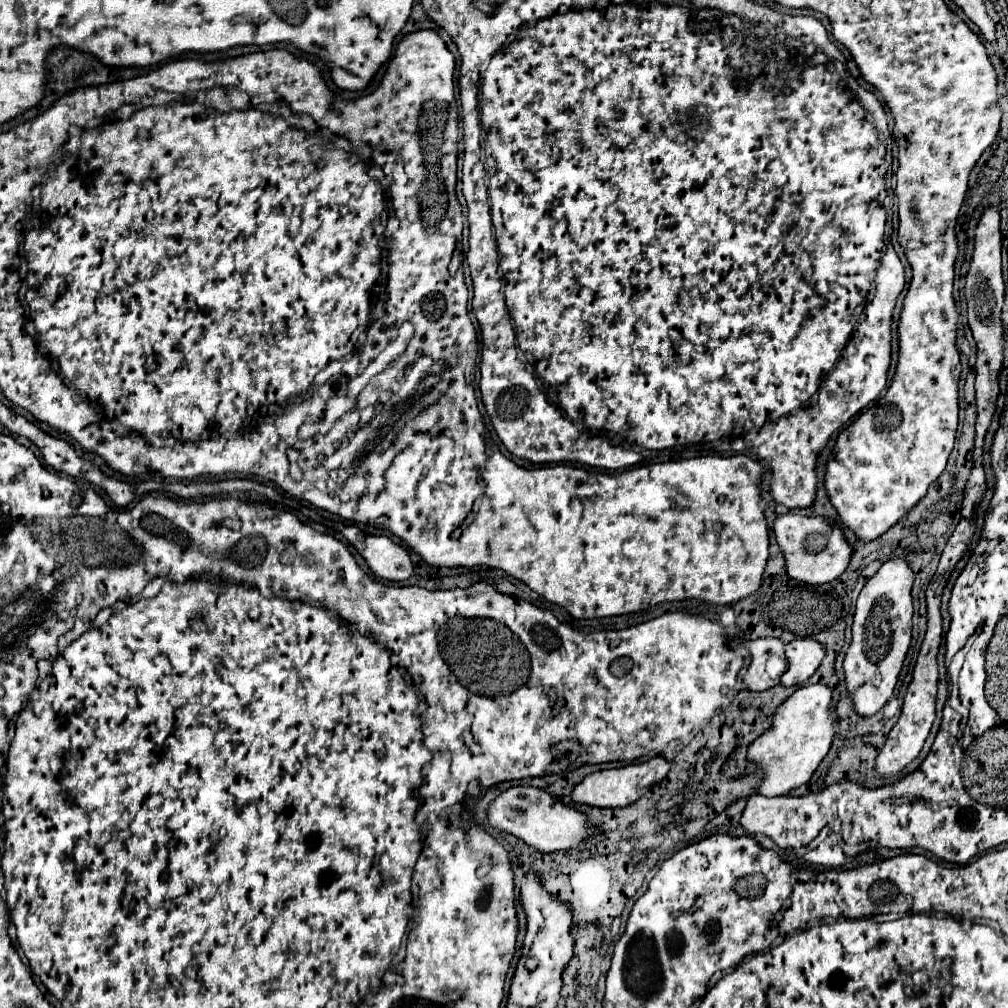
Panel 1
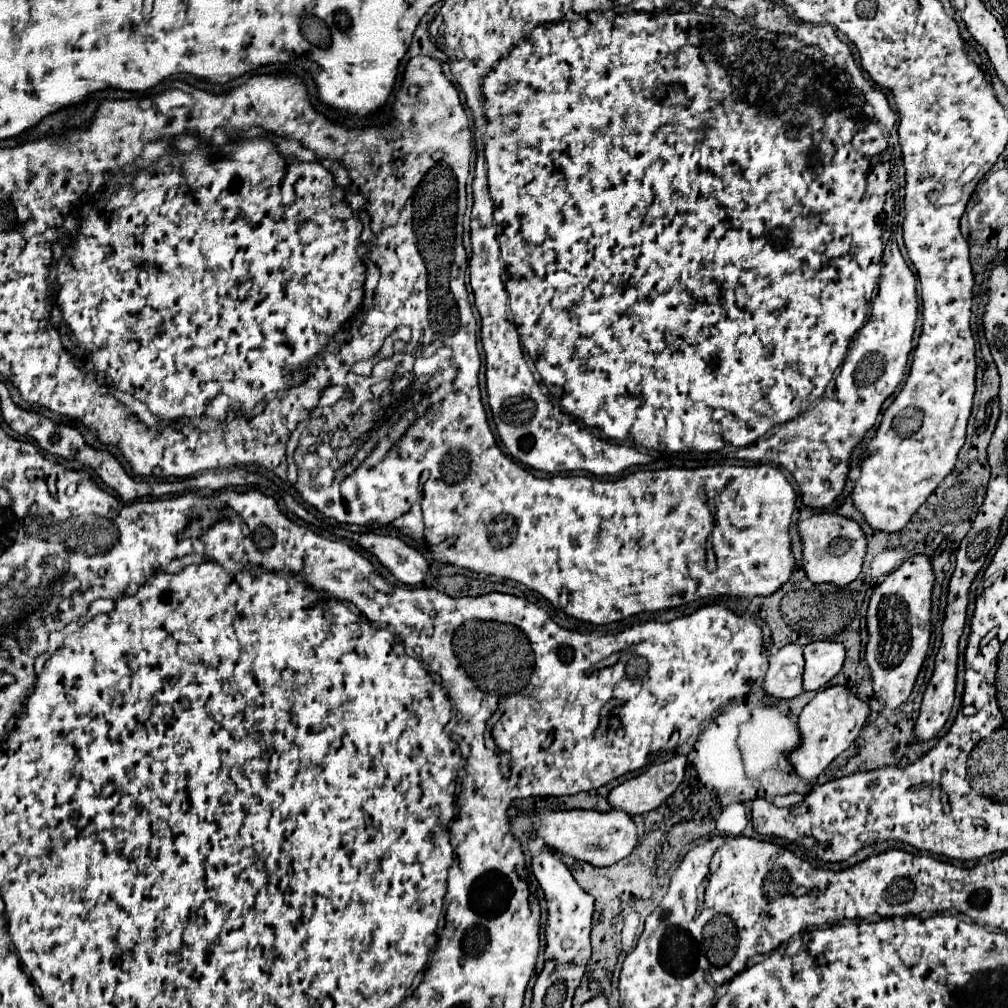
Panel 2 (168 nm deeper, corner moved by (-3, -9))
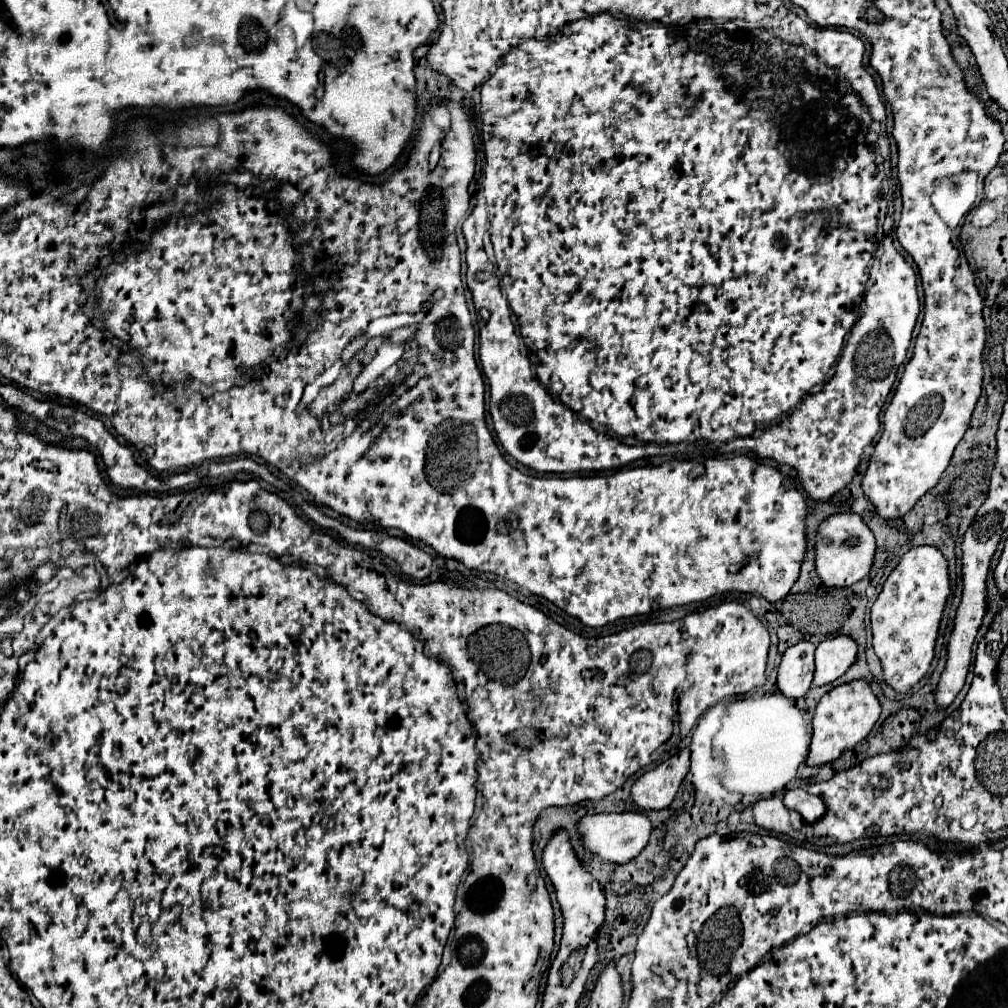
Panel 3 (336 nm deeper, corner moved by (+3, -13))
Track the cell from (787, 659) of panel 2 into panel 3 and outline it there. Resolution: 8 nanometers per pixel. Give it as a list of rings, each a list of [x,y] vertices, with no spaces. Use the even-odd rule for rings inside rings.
[[[800,641],[782,653],[778,663],[778,689],[788,699],[804,697],[810,689],[814,673],[814,649],[814,643]]]

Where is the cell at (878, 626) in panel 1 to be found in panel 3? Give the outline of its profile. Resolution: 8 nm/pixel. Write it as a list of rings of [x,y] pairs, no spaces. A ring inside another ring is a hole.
[[[922,545],[902,557],[870,607],[872,647],[882,663],[884,683],[896,693],[908,693],[926,675],[934,657],[934,643],[948,593],[950,579],[946,559],[936,547]]]

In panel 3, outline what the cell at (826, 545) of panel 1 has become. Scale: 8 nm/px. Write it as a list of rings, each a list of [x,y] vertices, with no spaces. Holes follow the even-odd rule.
[[[838,513],[834,517],[828,517],[818,525],[816,531],[816,577],[828,585],[828,587],[850,587],[856,581],[864,579],[872,567],[876,541],[868,525],[862,521],[862,517],[854,513]]]

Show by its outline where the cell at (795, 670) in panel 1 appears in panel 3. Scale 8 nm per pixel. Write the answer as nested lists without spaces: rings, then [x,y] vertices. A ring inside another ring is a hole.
[[[846,635],[830,637],[818,643],[814,653],[816,669],[814,669],[812,687],[828,685],[836,681],[840,675],[844,675],[846,669],[854,663],[856,651],[858,651],[858,645]]]

